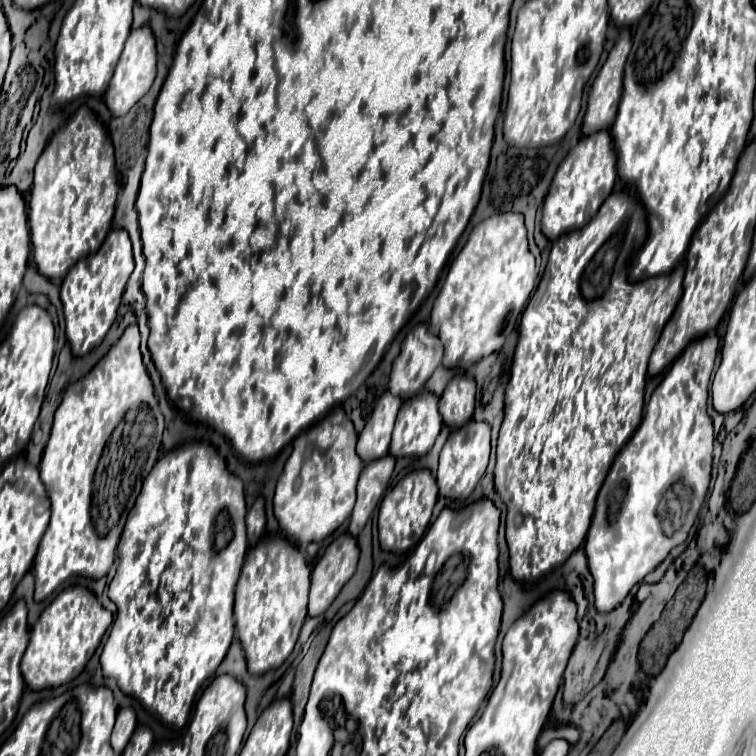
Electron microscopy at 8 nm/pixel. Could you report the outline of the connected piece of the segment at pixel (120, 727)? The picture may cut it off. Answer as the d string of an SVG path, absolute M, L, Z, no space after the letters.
M120 709L116 717L116 727L112 733L112 749L116 755L122 755L134 729L136 729L136 713L132 709Z

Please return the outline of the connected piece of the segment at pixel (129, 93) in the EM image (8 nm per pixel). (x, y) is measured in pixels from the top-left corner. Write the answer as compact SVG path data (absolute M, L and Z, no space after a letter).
M140 27L140 29L134 29L126 41L126 47L122 51L122 57L116 65L116 71L114 71L114 77L110 81L110 87L106 91L106 105L110 109L110 113L114 117L124 117L152 87L156 79L156 41L154 41L154 35L150 31L150 27Z

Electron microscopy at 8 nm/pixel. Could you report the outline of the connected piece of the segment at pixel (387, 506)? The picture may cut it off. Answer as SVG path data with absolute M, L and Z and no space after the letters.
M428 469L412 471L408 473L382 501L380 515L378 515L378 535L380 535L380 547L384 551L392 553L408 553L412 551L422 535L426 533L426 527L430 523L434 505L438 499L438 487L436 479Z

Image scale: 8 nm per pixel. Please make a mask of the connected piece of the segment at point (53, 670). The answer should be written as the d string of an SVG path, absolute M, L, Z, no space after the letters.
M86 587L64 589L40 615L30 631L30 643L22 657L22 677L32 691L42 691L48 687L60 687L76 679L96 647L100 645L106 629L112 623L112 613L106 611L96 595Z

